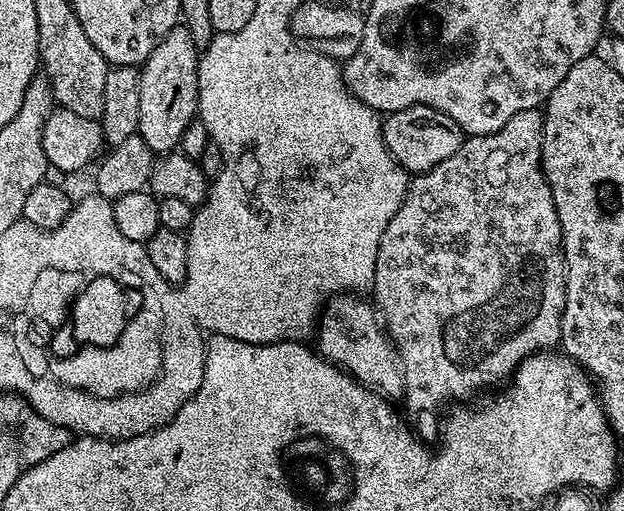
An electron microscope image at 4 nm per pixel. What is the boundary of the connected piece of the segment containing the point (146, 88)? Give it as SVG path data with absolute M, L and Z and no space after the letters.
M180 24L159 41L139 70L141 116L137 132L156 156L172 153L178 147L185 128L196 121L199 113L200 53L200 47L193 44L191 33Z

